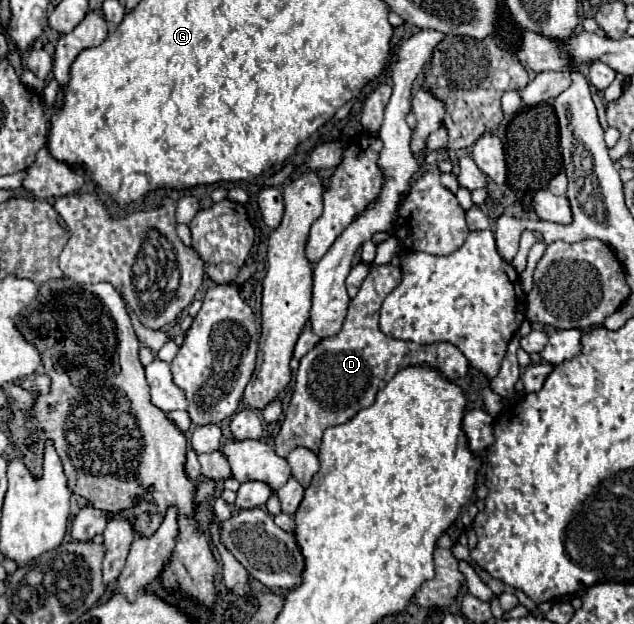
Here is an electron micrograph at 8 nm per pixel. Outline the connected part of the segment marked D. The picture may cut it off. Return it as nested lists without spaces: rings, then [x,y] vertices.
[[[366,262],[366,266],[368,276],[364,278],[358,294],[350,300],[348,314],[344,318],[340,332],[336,336],[320,340],[300,360],[292,400],[274,444],[278,456],[286,458],[298,446],[304,446],[318,454],[324,430],[344,424],[352,416],[356,416],[356,412],[368,408],[374,402],[376,392],[382,388],[382,384],[386,386],[384,380],[392,380],[392,376],[406,366],[426,362],[442,370],[442,374],[450,380],[462,378],[468,372],[468,360],[454,344],[448,342],[416,344],[410,340],[390,338],[380,330],[378,326],[380,304],[400,284],[402,268],[394,264],[378,266],[374,262]]]

